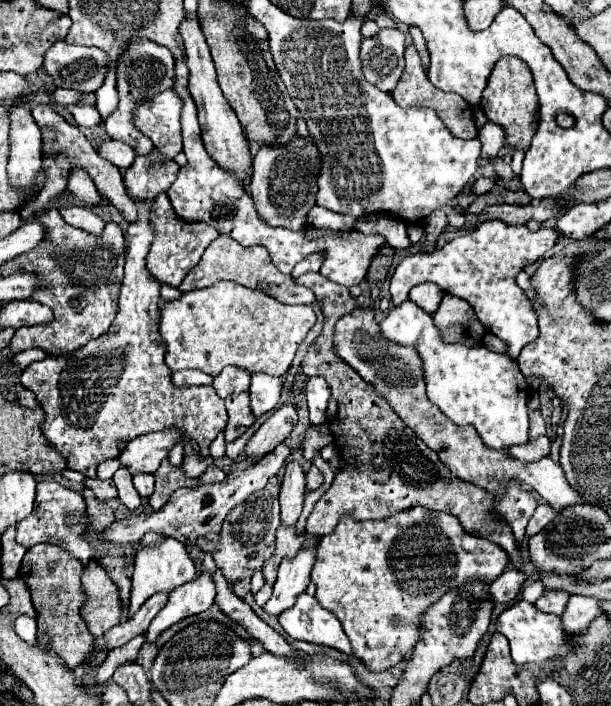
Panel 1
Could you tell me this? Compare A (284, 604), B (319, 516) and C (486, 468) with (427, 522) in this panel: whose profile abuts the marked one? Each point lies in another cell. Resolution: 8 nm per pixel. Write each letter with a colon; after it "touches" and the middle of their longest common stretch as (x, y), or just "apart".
A: touches (312, 564)
B: touches (426, 509)
C: apart

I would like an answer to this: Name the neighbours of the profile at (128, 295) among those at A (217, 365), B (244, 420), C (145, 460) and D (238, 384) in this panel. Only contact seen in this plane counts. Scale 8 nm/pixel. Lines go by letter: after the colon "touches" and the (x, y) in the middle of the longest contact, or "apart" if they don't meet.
A: touches (163, 339)
B: touches (227, 414)
C: touches (149, 434)
D: touches (216, 392)

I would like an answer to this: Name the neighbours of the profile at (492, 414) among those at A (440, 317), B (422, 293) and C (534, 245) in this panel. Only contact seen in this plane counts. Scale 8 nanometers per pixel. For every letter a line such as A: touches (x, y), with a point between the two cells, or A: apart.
A: touches (448, 342)
B: touches (419, 306)
C: touches (510, 357)

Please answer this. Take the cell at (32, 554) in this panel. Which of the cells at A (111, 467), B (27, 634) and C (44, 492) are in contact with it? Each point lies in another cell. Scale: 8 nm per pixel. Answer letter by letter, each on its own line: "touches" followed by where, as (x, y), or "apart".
A: apart
B: touches (37, 628)
C: touches (60, 547)

